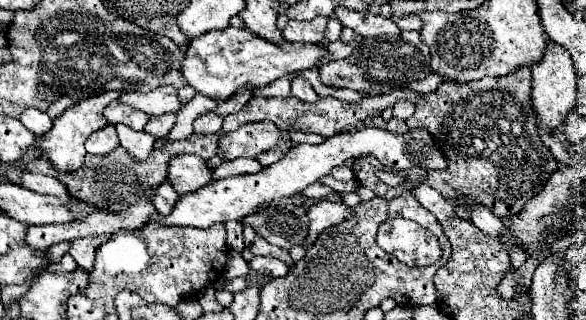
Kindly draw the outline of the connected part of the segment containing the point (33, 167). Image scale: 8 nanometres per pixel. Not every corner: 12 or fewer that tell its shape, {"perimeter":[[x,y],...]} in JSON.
{"perimeter":[[46,158],[28,162],[26,170],[34,174],[54,176],[54,168]]}

